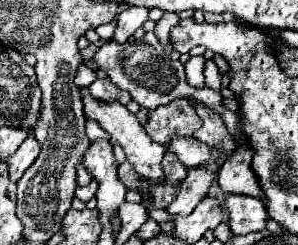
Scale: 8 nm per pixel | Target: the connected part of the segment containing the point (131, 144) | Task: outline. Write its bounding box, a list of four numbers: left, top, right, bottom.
[79,88,165,182]

